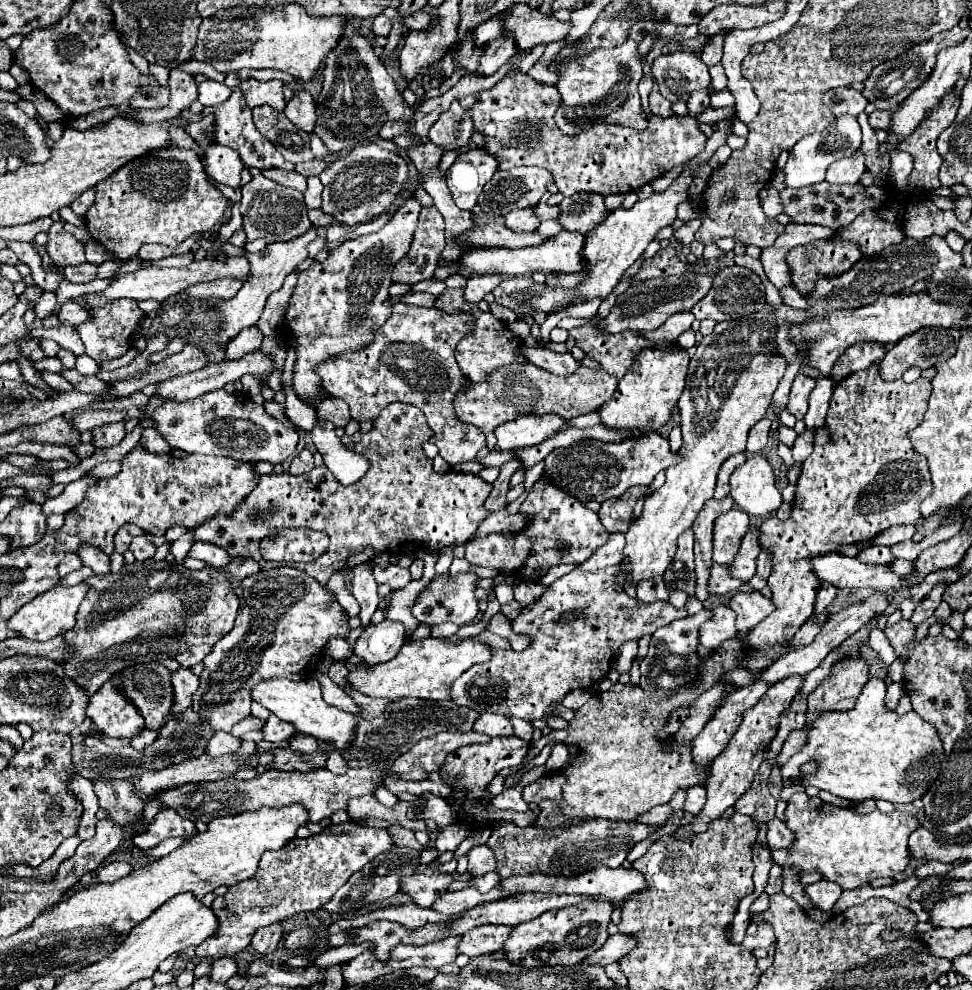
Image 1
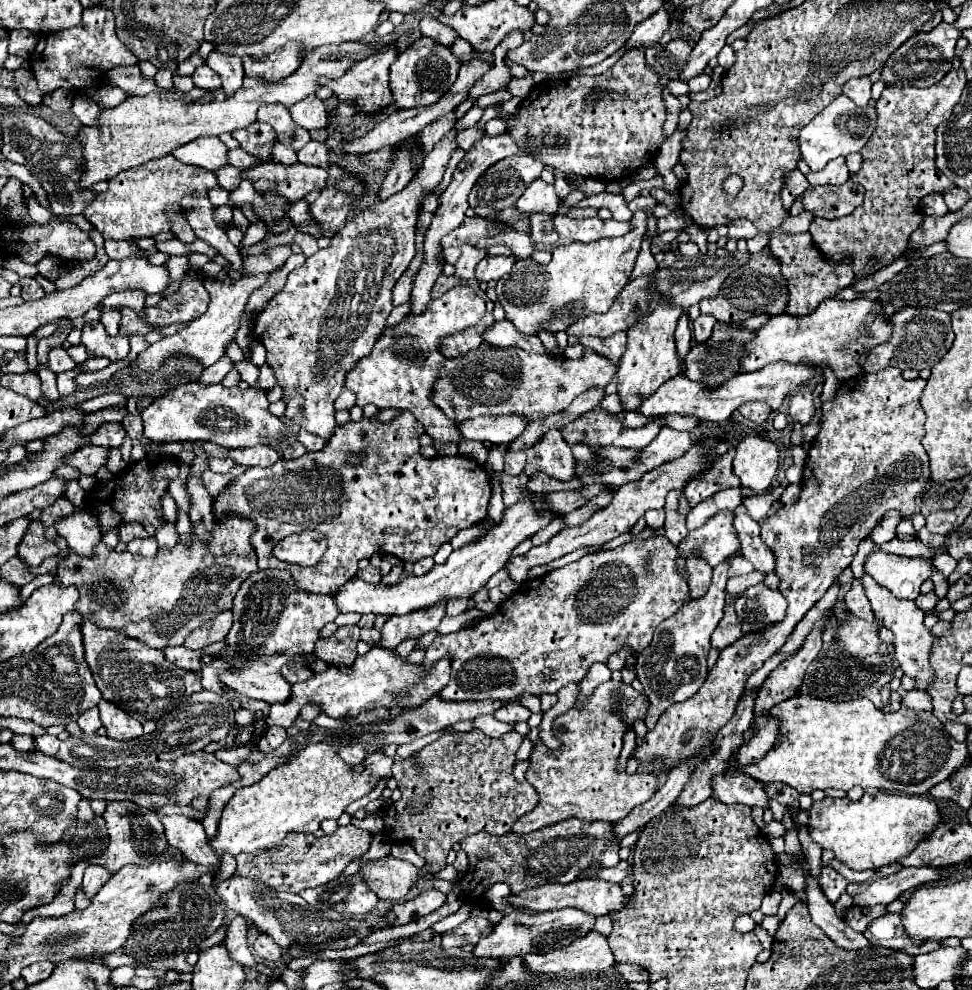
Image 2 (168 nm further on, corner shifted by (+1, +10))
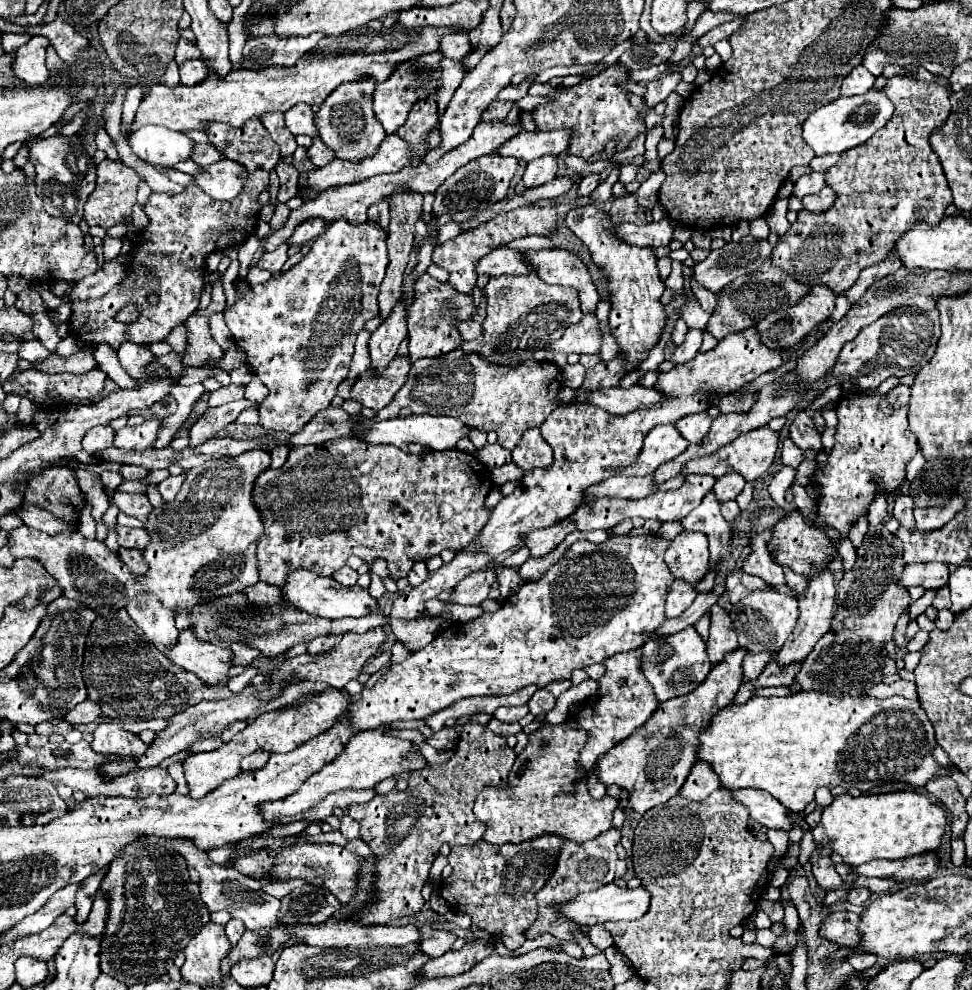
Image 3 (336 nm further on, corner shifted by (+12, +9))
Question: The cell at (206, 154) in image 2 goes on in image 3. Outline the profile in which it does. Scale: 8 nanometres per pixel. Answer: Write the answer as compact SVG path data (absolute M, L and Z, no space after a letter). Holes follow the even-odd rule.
M145 126L129 136L133 152L149 162L173 168L177 162L189 160L195 148L195 140L183 132L173 132L163 126Z

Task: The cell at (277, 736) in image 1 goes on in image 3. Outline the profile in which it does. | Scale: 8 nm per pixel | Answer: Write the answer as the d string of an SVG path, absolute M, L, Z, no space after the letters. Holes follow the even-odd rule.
M257 750L257 752L253 752L253 754L249 754L249 756L245 756L243 760L241 760L241 770L243 772L251 772L251 770L257 770L257 768L261 768L261 766L265 766L265 762L269 760L269 752L265 750Z

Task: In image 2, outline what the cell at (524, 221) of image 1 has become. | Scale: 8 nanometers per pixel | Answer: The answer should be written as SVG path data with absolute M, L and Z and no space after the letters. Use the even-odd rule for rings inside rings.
M542 179L532 181L532 185L528 185L528 189L522 193L522 197L518 199L516 207L522 213L532 213L532 211L540 211L540 213L550 213L556 215L560 203L558 203L558 195L554 191L554 185L544 183Z

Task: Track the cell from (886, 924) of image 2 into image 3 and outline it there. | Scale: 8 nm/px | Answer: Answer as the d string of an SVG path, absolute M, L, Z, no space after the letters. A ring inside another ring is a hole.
M835 912L819 930L827 940L841 946L857 946L857 922L859 914L855 912Z

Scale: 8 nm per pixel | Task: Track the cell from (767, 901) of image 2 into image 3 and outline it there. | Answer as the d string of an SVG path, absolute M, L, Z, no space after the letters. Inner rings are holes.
M779 900L785 909L785 928L789 932L795 932L799 927L799 916L792 901Z

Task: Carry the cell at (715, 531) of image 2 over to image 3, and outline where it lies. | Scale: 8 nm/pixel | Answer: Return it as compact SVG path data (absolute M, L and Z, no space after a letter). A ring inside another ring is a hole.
M681 532L665 552L665 562L675 578L687 580L691 584L699 582L709 566L709 540L705 534Z

